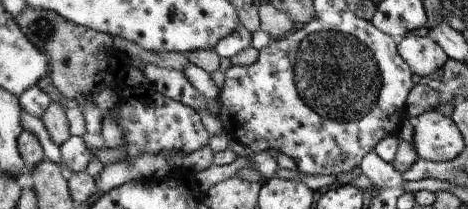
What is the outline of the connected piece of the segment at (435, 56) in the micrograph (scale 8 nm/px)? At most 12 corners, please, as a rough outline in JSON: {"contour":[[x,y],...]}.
{"contour":[[407,34],[398,53],[425,78],[447,62],[428,34]]}

